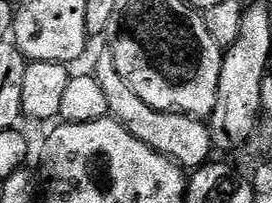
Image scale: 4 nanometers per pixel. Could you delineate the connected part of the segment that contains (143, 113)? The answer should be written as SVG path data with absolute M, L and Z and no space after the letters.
M106 48L98 58L96 77L100 88L104 88L104 96L108 96L108 108L114 121L120 123L136 140L148 144L156 152L166 158L172 158L179 166L193 172L200 166L211 161L210 153L215 153L216 147L210 127L201 118L193 118L190 114L177 114L171 110L157 110L152 104L144 104L132 88L128 88L128 80L116 72L116 60L112 60L112 52Z

